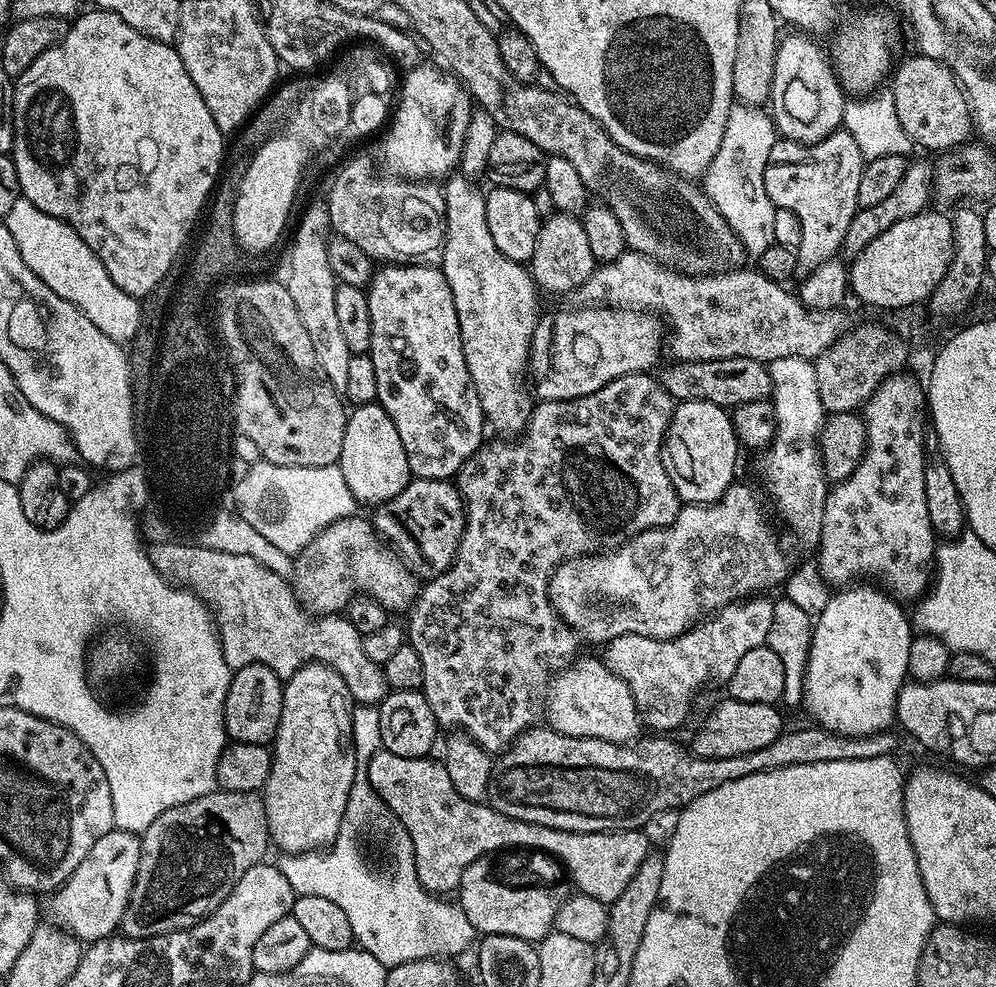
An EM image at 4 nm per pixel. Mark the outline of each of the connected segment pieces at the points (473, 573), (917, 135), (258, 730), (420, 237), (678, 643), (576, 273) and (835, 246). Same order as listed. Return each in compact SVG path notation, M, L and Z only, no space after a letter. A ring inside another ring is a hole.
M648 372L626 374L594 394L586 394L573 400L546 400L535 405L528 426L519 438L489 439L466 463L460 467L454 483L460 489L464 500L466 519L464 533L456 551L455 561L446 571L433 575L429 584L420 589L420 595L411 605L412 617L406 623L406 636L412 648L418 650L424 670L424 697L434 710L434 718L441 729L459 730L478 742L487 752L503 754L509 745L529 728L539 725L546 712L546 697L553 675L577 659L576 647L581 637L575 628L569 627L563 615L550 606L550 585L553 583L557 568L565 561L577 556L600 554L605 550L615 550L620 545L650 530L651 528L670 528L678 518L682 501L674 490L674 482L664 465L664 435L672 421L674 401L670 393L661 386L659 379Z
M919 54L911 55L906 57L901 64L899 61L890 76L890 91L894 98L898 119L917 149L929 148L930 151L936 152L935 154L951 153L959 149L971 137L968 135L973 135L974 132L972 111L968 109L968 100L964 96L964 90L956 79L955 71L949 65L947 68L944 60L926 58Z
M247 664L235 669L230 682L230 690L226 690L226 702L224 703L224 725L228 731L229 741L237 744L266 744L271 745L276 739L278 722L282 718L282 694L284 684L280 675L270 666L265 664Z
M364 156L350 161L337 174L326 196L331 231L362 246L362 250L366 250L366 254L377 262L439 265L446 242L443 187L427 180L383 175L375 176L371 162Z
M758 596L728 604L716 613L693 624L691 629L681 636L674 636L669 640L659 640L653 636L639 636L638 634L616 636L607 641L608 649L602 653L602 659L611 672L618 674L618 678L622 678L630 686L637 707L643 712L647 723L649 720L661 733L671 733L671 728L678 727L691 714L692 703L695 702L700 687L708 679L720 679L720 682L726 682L733 676L734 669L747 651L763 647L767 643L768 632L772 626L774 602L764 598L766 597Z
M556 212L541 223L538 246L534 246L534 254L530 261L532 279L541 289L575 293L592 277L597 267L598 261L594 254L590 254L590 241L586 238L584 221L580 216Z
M837 130L817 144L799 144L797 141L780 138L770 150L764 175L766 194L770 194L770 202L776 209L790 210L798 218L800 244L795 250L796 262L801 273L812 272L818 266L822 266L822 262L833 259L841 251L850 222L860 208L858 181L862 179L865 163L862 151L858 150L854 138L845 130Z

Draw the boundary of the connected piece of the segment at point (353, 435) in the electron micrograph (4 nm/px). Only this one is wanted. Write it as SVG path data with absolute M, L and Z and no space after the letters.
M378 402L357 404L351 409L338 465L354 498L361 505L382 505L402 494L408 481L413 479L406 446L402 446L402 438L398 438L398 426L394 426L390 414L386 414Z

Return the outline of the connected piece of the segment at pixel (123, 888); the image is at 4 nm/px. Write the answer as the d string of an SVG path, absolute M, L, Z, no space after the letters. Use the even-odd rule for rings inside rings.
M117 827L102 834L102 838L90 846L90 854L78 862L78 870L74 870L74 874L70 874L68 881L56 889L51 897L51 923L81 942L101 940L113 935L121 927L130 890L138 874L141 841L137 833L123 832Z

